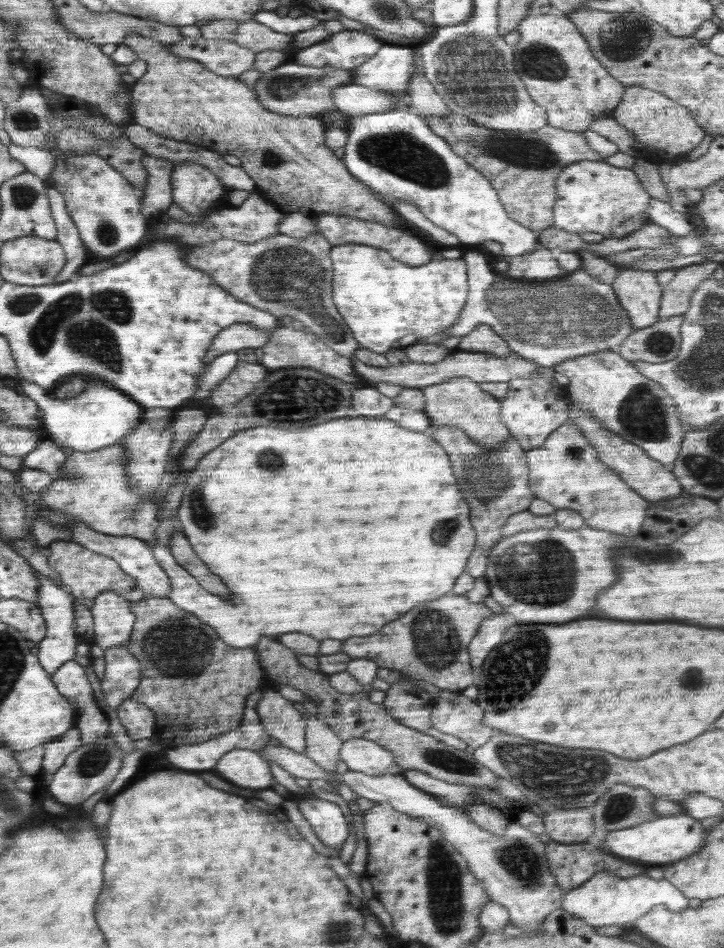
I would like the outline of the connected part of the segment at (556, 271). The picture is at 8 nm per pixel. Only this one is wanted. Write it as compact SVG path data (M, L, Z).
M540 246L534 252L526 256L506 256L504 259L508 262L508 272L505 274L513 279L540 279L550 280L561 278L568 274L559 265L555 252L549 248Z

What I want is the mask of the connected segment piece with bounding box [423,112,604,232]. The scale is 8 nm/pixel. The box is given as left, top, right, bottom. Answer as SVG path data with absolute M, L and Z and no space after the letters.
M450 112L448 116L424 116L434 134L441 136L456 155L478 169L494 187L507 216L532 231L542 232L553 225L556 202L556 177L572 163L602 161L604 156L594 152L583 133L546 125L534 132L500 132L476 126L468 118Z

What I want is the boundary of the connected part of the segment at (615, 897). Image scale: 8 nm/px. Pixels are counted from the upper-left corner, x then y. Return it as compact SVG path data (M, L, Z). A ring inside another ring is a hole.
M598 872L588 882L565 894L561 908L564 908L570 916L576 916L590 926L614 924L627 927L658 904L664 904L666 908L678 914L680 910L688 907L688 899L666 879L655 880L646 874L638 874L622 880L612 872Z

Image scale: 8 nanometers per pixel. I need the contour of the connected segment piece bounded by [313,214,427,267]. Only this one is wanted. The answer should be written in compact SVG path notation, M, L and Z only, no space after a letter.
M322 214L313 217L317 232L321 233L326 241L332 246L342 244L366 244L385 250L392 258L399 260L405 266L420 267L426 261L426 253L422 240L409 231L392 228L368 220L359 220L350 216L335 216L334 214Z

